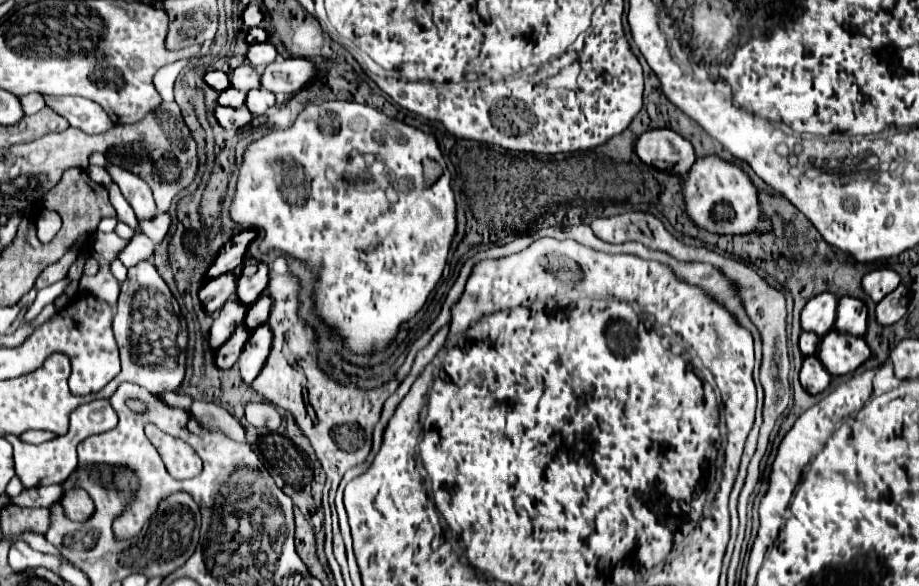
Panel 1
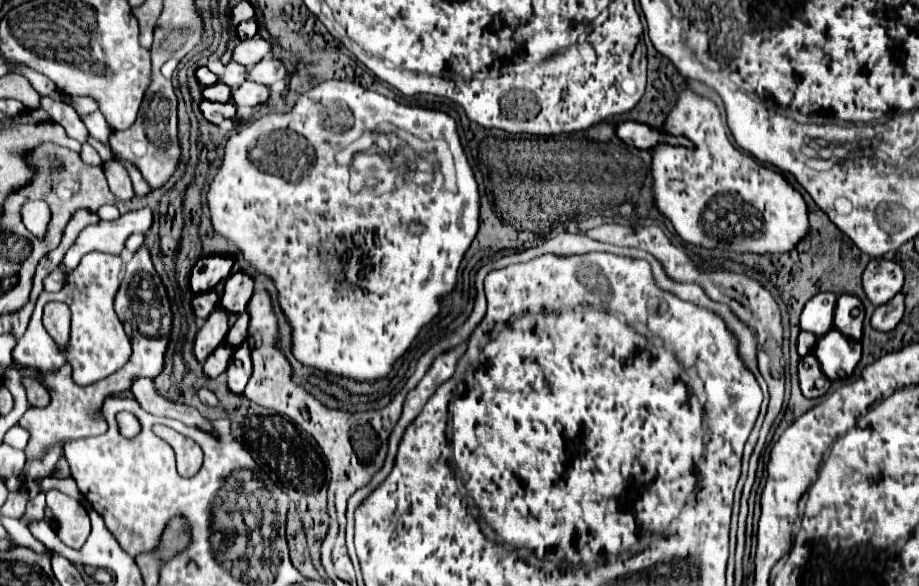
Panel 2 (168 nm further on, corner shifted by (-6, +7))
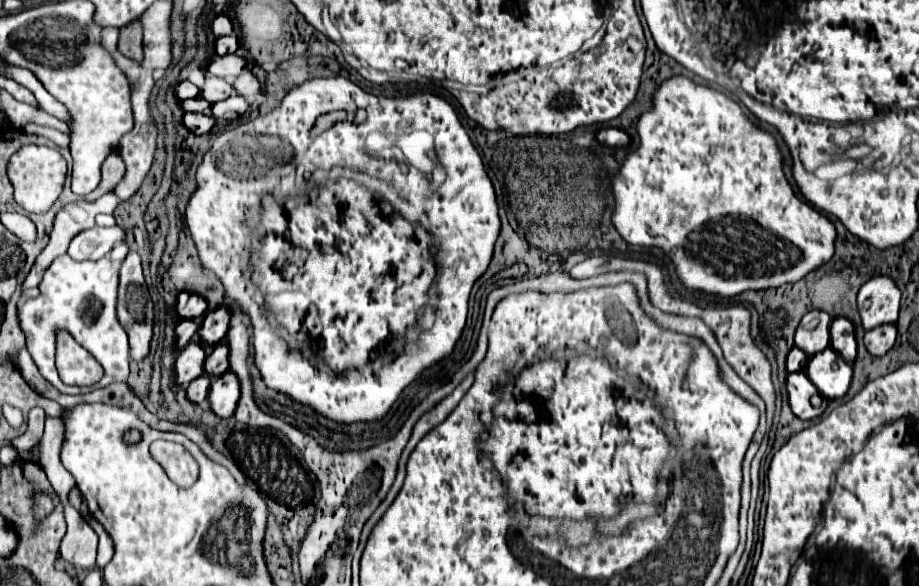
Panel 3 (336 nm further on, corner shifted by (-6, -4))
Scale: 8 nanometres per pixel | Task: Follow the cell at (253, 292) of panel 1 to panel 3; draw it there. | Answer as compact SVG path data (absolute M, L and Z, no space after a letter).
M219 306L213 312L207 312L207 316L201 322L201 342L209 344L217 344L227 336L229 330L229 322L231 322L231 308L229 306Z

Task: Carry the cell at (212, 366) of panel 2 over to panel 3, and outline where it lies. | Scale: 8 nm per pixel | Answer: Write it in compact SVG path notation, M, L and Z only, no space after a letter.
M201 374L201 378L193 380L189 386L187 386L187 398L191 402L203 402L209 394L209 386L211 386L211 376L209 374Z

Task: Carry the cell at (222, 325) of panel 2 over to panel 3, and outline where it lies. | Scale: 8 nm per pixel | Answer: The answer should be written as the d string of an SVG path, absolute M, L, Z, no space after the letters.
M201 340L187 344L175 362L177 384L187 386L189 382L193 382L193 378L199 378L203 374L205 356L207 356L207 346Z

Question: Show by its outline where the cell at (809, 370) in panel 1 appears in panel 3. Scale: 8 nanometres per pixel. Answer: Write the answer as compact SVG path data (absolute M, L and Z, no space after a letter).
M793 372L787 376L787 394L793 414L801 420L813 420L827 408L827 398L821 396L805 372Z

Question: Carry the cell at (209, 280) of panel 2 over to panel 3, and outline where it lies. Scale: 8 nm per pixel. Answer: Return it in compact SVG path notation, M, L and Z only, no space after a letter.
M181 292L177 298L179 318L199 318L207 312L207 300L195 292Z

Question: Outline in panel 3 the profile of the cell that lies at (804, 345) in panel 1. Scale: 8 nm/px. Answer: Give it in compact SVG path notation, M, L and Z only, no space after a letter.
M795 346L787 356L787 370L799 372L799 370L805 370L805 366L807 366L807 354Z

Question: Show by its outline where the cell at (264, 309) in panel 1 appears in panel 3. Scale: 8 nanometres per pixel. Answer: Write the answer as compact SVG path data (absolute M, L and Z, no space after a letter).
M219 342L213 346L205 358L205 372L209 376L221 376L229 370L229 346L225 342Z

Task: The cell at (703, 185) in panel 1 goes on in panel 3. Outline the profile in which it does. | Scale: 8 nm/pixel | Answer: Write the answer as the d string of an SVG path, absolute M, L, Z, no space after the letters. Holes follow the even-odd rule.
M673 76L667 82L663 82L655 92L653 108L649 112L645 112L637 122L637 132L641 136L639 148L627 156L619 174L613 178L613 194L615 194L615 202L617 202L615 210L613 210L613 224L615 224L617 232L623 236L623 240L629 244L639 244L639 246L647 246L647 248L655 248L655 246L665 248L677 266L677 274L679 274L681 282L687 288L703 290L709 294L719 294L723 298L741 294L743 290L767 290L767 288L777 288L787 282L797 282L807 272L829 262L829 258L833 256L833 242L835 242L835 234L837 234L833 224L823 214L819 214L815 208L811 208L807 202L803 202L801 198L795 196L791 184L787 182L787 178L781 170L781 154L775 146L773 136L767 132L757 132L757 130L759 128L753 126L747 120L747 116L741 112L741 106L737 102L733 102L731 98L727 98L725 94L721 94L719 90L695 84L685 76ZM753 128L755 128L755 132L751 132ZM727 214L731 214L731 220L723 220L723 216L727 216ZM695 234L699 234L699 240L691 238Z

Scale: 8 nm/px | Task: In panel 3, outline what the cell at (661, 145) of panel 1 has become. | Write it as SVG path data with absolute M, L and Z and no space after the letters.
M605 128L605 130L599 130L597 132L597 140L605 146L611 146L611 148L619 148L619 146L627 146L631 144L631 136L619 128Z

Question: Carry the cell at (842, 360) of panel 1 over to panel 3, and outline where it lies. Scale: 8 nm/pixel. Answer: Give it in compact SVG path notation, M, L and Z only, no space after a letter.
M825 348L823 352L817 352L809 358L805 374L825 398L833 400L847 394L853 366L845 362L833 348Z

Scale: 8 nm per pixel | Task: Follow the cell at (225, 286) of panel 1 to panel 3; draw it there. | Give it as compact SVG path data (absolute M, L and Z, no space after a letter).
M179 320L177 322L177 328L175 328L175 334L177 334L177 348L181 350L183 346L189 344L189 340L197 334L199 330L199 324L195 320Z

